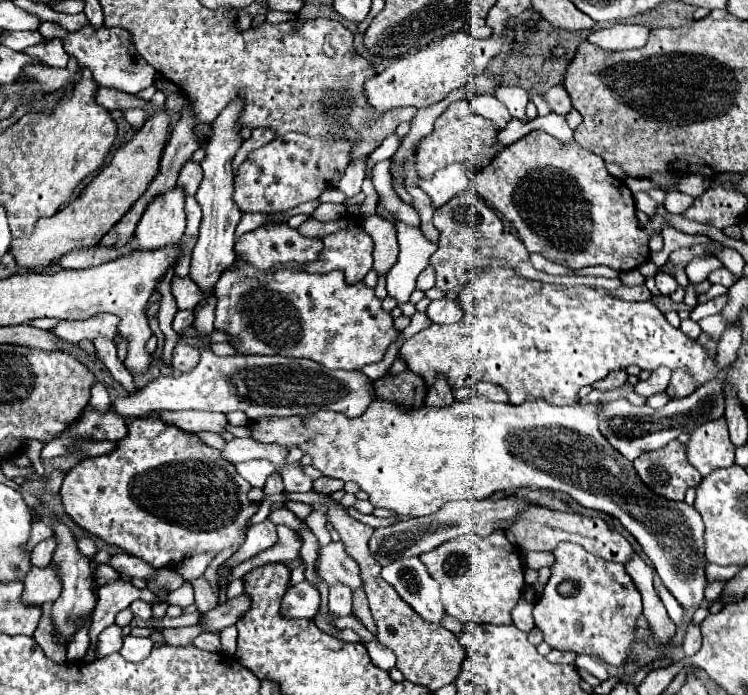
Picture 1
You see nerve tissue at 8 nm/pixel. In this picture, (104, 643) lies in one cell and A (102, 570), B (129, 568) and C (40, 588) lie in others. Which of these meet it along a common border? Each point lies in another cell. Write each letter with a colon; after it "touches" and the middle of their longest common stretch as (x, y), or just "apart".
A: apart
B: apart
C: apart

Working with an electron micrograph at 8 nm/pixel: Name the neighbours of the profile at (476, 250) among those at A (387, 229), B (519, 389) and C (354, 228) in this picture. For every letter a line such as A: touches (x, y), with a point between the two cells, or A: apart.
A: apart
B: touches (485, 263)
C: apart

